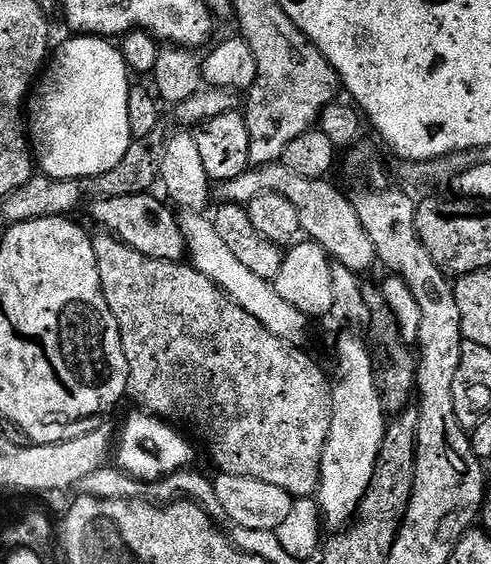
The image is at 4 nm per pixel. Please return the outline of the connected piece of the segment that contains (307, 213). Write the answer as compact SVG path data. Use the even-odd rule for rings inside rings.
M279 161L266 166L254 166L235 176L235 180L220 183L219 198L221 202L247 204L255 200L255 196L264 194L287 196L287 200L295 204L295 212L299 212L299 224L304 237L318 242L333 262L343 264L343 268L355 272L358 276L365 276L372 266L378 265L375 244L371 244L367 236L367 228L363 228L363 223L359 221L359 212L355 212L352 201L348 197L344 198L331 183L332 181L324 178L295 176L291 168L287 168Z

